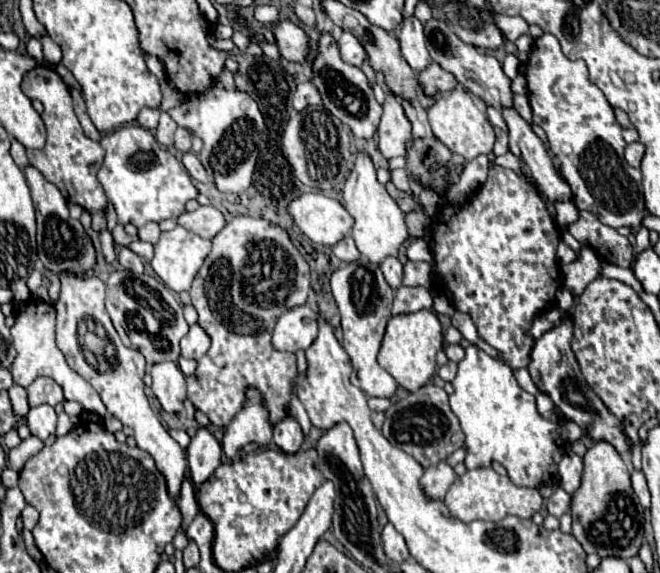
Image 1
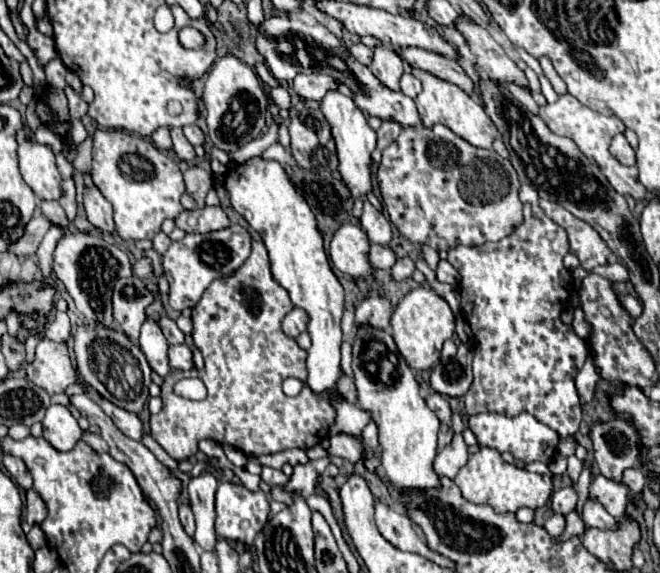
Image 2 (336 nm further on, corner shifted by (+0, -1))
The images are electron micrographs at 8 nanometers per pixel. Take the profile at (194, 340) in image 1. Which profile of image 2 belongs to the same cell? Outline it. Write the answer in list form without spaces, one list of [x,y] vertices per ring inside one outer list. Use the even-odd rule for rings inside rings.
[[[176,344],[170,346],[168,350],[168,364],[172,370],[194,370],[194,360],[192,360],[192,350],[186,344]]]

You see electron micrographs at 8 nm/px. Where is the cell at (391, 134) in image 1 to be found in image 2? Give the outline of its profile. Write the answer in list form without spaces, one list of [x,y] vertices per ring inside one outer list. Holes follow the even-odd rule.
[[[378,44],[374,48],[374,62],[370,70],[374,72],[374,76],[378,76],[378,80],[382,80],[382,84],[400,90],[400,76],[404,74],[404,62],[396,48]]]

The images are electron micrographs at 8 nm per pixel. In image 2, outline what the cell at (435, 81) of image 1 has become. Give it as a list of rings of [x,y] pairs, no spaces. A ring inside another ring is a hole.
[[[382,122],[382,126],[378,128],[378,144],[376,144],[374,152],[372,152],[372,162],[376,162],[376,164],[380,162],[382,150],[386,146],[390,146],[398,138],[400,132],[402,132],[402,126],[400,124],[386,124],[386,122]]]

